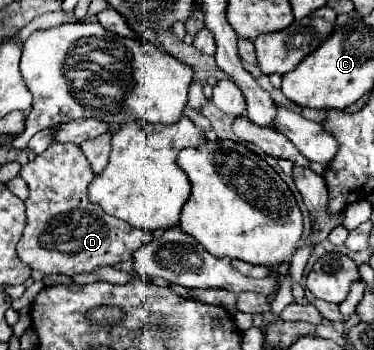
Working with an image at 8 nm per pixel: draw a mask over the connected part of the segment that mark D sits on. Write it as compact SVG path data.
M52 142L42 154L22 166L20 178L28 182L30 196L26 200L28 222L16 252L32 270L76 276L92 272L98 266L114 266L122 260L130 260L136 248L152 240L150 232L128 226L126 222L108 216L100 206L90 204L88 184L94 174L80 146Z

